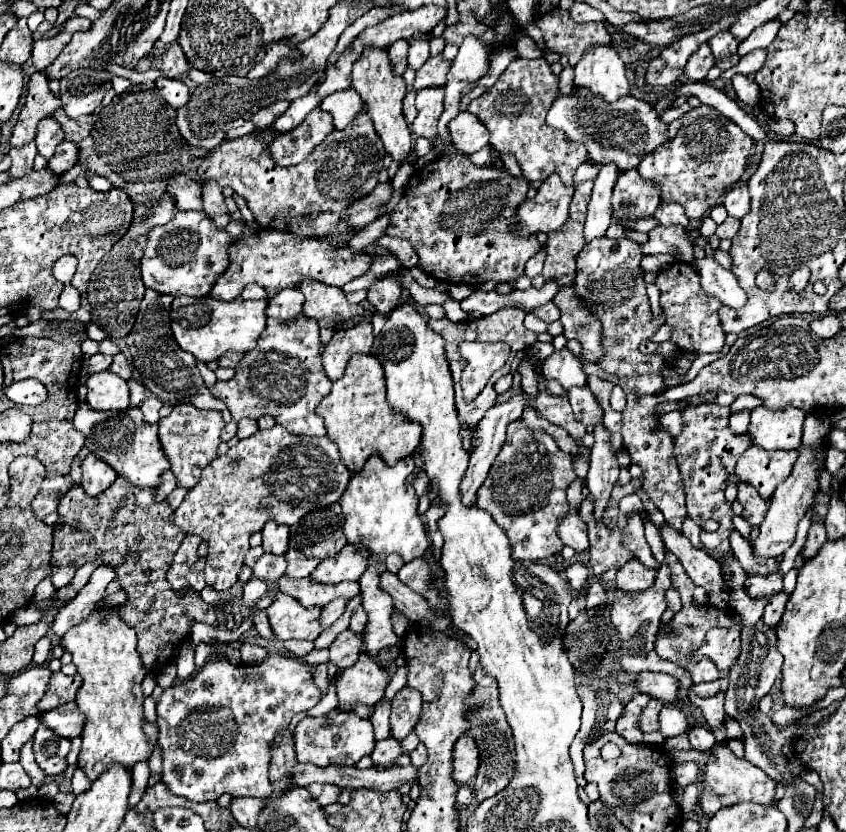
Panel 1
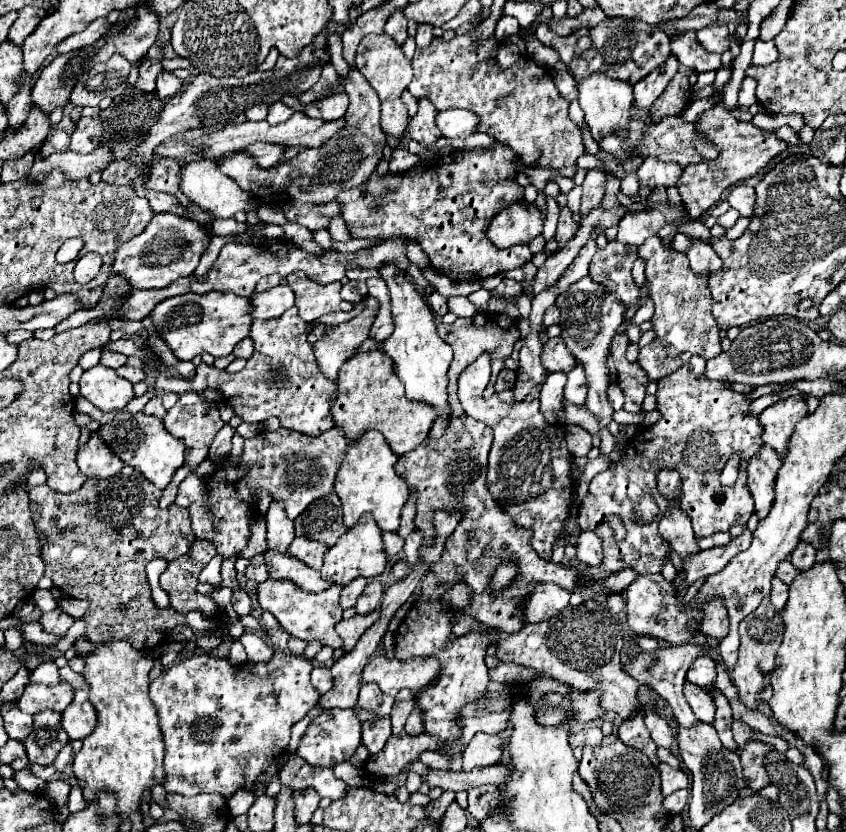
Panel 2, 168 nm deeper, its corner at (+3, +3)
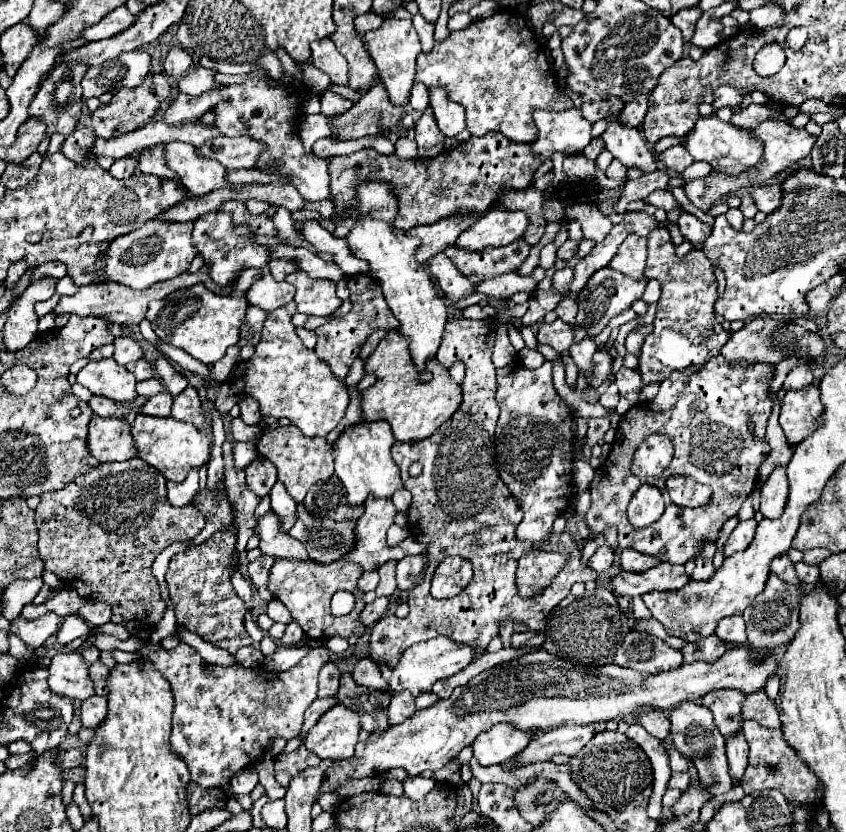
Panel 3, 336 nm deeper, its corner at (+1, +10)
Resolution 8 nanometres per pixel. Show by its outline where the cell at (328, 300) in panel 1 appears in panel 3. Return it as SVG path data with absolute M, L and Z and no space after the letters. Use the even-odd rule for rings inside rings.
M298 269L286 275L286 281L296 287L296 307L304 315L330 315L336 307L342 305L342 299L336 295L336 283L328 279L312 279L306 271Z

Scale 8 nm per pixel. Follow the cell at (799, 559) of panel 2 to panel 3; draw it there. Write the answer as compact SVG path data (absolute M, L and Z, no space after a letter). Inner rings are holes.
M810 549L810 551L804 553L804 559L802 561L808 563L808 565L818 565L828 555L830 555L830 551L826 551L826 549Z

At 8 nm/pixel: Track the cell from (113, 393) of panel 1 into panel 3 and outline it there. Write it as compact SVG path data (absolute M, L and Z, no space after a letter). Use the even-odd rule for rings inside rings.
M112 357L102 361L90 361L76 375L78 383L92 391L92 395L102 395L114 401L130 401L136 397L136 379L130 371L118 365Z

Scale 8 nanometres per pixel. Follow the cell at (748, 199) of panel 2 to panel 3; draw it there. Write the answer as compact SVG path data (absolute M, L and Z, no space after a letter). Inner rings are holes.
M758 185L758 187L752 187L750 189L750 195L758 207L758 211L764 211L764 213L770 213L774 211L776 207L780 207L780 187L778 185Z

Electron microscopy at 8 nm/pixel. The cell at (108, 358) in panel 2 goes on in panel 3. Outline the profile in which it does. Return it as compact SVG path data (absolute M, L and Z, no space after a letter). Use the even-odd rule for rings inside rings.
M116 337L116 339L114 339L114 347L116 347L116 351L114 351L114 361L116 361L118 365L128 365L130 361L142 359L142 349L140 349L140 345L138 345L134 339L130 339L130 337Z

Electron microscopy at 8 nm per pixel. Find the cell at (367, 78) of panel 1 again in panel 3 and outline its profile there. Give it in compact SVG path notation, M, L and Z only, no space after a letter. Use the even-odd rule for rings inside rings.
M388 17L380 29L376 31L368 31L364 35L364 43L368 47L370 57L374 59L376 67L378 67L378 75L380 81L386 85L390 103L394 103L396 107L402 107L410 101L410 89L414 83L414 69L416 69L416 57L422 51L420 47L420 39L416 35L416 29L412 25L412 21L402 21L396 17Z

